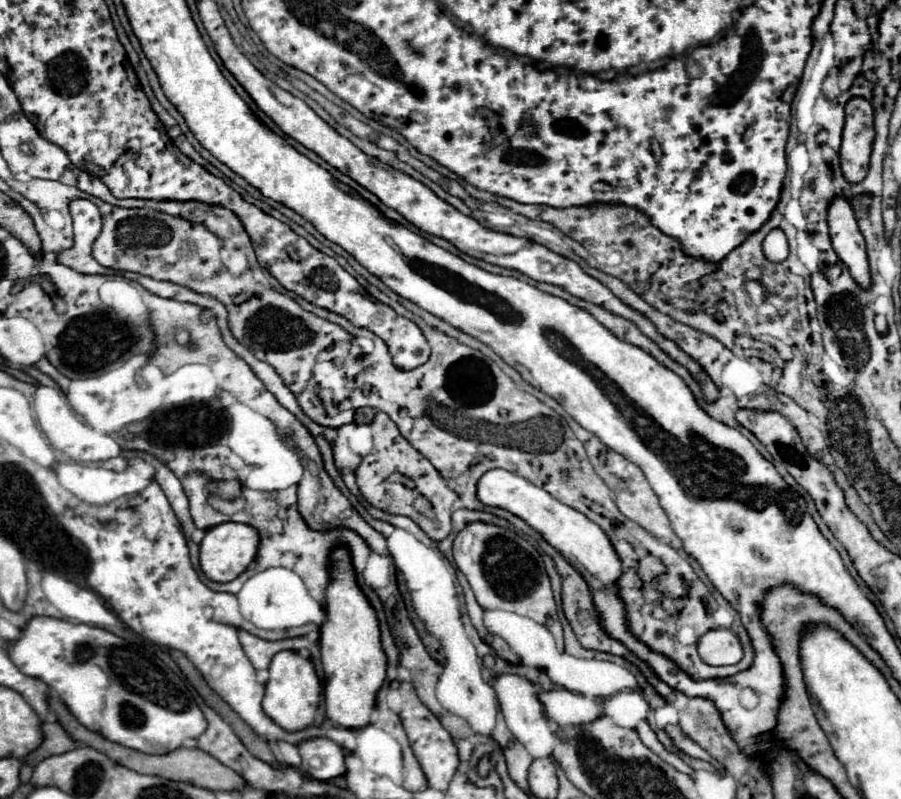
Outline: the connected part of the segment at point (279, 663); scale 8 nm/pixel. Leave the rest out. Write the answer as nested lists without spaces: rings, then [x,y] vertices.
[[[281,651],[273,657],[263,697],[263,711],[265,715],[269,715],[269,719],[273,719],[285,731],[301,731],[305,727],[311,727],[319,705],[319,697],[321,697],[321,685],[313,669],[313,663],[309,659],[303,659],[295,651]]]

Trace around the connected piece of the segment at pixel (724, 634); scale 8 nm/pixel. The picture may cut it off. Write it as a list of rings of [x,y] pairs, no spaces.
[[[725,627],[711,629],[705,635],[701,635],[697,643],[697,653],[703,663],[707,665],[733,665],[741,659],[741,645],[735,633],[731,633]]]

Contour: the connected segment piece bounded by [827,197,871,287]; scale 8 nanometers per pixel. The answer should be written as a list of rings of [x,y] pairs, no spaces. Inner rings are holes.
[[[841,197],[833,199],[827,211],[827,223],[829,223],[829,235],[835,253],[849,267],[853,279],[861,287],[869,287],[871,275],[869,275],[865,239],[857,227],[857,219],[851,203]]]

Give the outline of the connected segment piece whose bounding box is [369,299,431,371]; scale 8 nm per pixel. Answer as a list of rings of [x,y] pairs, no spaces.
[[[369,299],[369,331],[385,341],[395,367],[411,371],[413,367],[419,367],[419,365],[423,365],[429,359],[431,347],[427,343],[427,339],[423,337],[421,329],[413,321],[397,315],[389,305],[373,301],[373,299]]]

